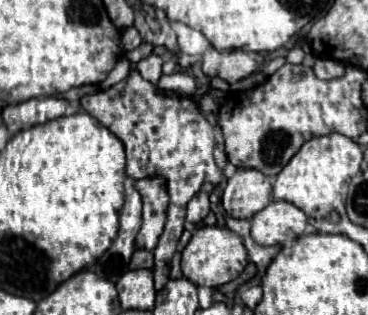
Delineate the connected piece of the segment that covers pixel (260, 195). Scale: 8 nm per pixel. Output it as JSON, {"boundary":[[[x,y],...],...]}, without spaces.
{"boundary":[[[238,169],[222,195],[224,211],[236,219],[252,219],[270,203],[270,179],[256,169]]]}

